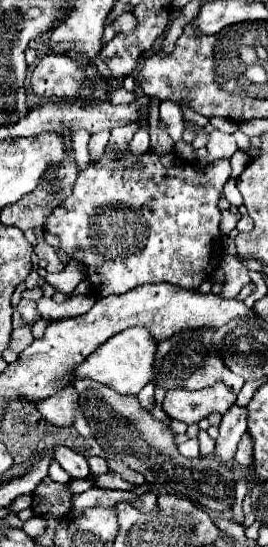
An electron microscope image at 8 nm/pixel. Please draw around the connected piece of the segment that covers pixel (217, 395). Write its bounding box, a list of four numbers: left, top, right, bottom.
[165,383,237,425]

